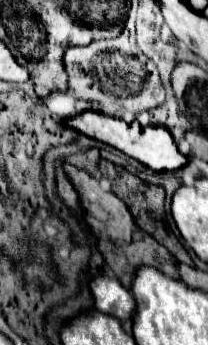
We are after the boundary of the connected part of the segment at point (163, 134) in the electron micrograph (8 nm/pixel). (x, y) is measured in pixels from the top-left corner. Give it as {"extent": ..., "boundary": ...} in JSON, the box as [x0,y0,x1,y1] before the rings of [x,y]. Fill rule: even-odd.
{"extent":[63,111,187,171],"boundary":[[[83,111],[83,113],[75,115],[75,117],[65,119],[63,125],[69,127],[69,129],[75,129],[77,133],[83,133],[83,135],[87,135],[91,139],[107,143],[107,145],[119,149],[121,153],[141,161],[143,165],[155,169],[155,171],[175,171],[175,169],[179,169],[179,167],[183,167],[187,163],[187,157],[179,153],[171,133],[165,127],[141,127],[137,121],[125,123],[121,119],[109,117],[109,115],[99,113],[99,111]]]}

